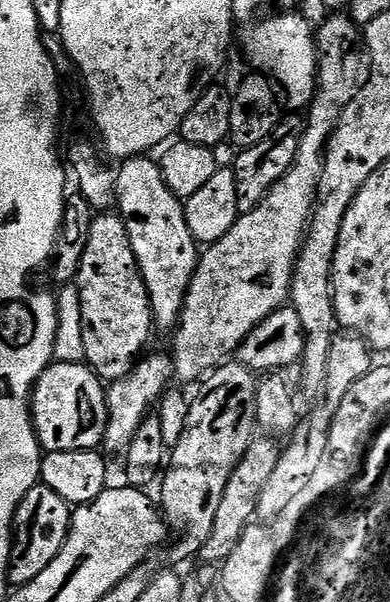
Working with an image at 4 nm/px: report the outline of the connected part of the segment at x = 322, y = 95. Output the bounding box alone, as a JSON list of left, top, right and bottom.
[171,17,369,382]

